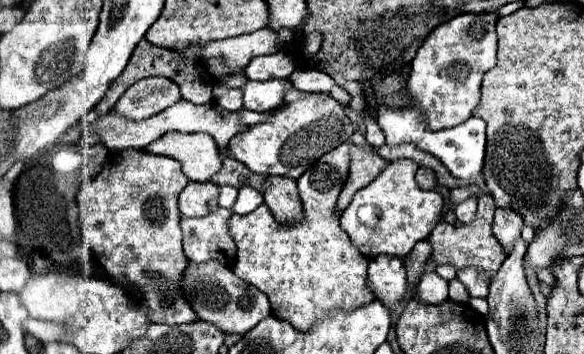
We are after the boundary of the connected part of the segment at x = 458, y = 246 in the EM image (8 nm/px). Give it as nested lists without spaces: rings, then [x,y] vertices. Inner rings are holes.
[[[479,193],[479,207],[477,207],[477,219],[467,225],[467,235],[465,229],[459,229],[455,225],[449,223],[439,223],[431,235],[429,235],[429,243],[433,247],[433,259],[437,263],[451,263],[457,269],[463,267],[477,267],[487,271],[491,277],[497,273],[497,269],[501,267],[503,259],[507,257],[499,245],[499,241],[493,237],[491,233],[491,225],[493,225],[493,213],[495,213],[495,201],[489,193]],[[467,237],[467,241],[465,241]]]

